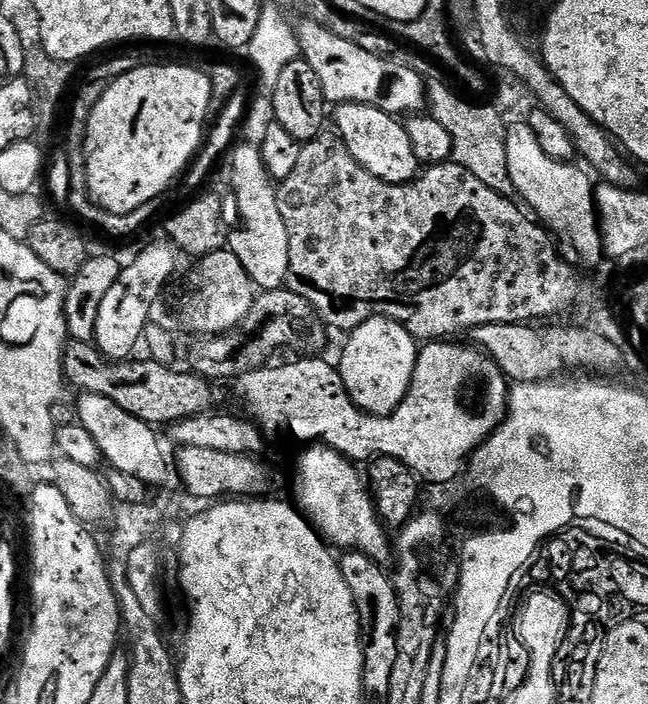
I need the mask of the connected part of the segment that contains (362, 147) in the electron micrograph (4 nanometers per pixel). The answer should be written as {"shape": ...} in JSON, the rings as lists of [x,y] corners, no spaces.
{"shape":[[[338,104],[335,105],[334,112],[337,128],[335,131],[339,139],[344,141],[346,150],[350,150],[354,159],[369,170],[370,174],[374,174],[380,181],[394,185],[408,184],[416,179],[422,165],[418,158],[414,158],[410,137],[397,117],[365,104]]]}

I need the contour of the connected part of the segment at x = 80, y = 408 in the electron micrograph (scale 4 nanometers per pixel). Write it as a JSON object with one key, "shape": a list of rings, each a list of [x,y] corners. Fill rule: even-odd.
{"shape":[[[83,393],[79,398],[78,406],[76,405],[77,421],[94,438],[101,457],[107,463],[109,461],[115,471],[134,476],[150,488],[169,485],[172,470],[169,461],[168,464],[164,461],[164,454],[155,434],[157,431],[151,425],[126,414],[120,406],[102,395]]]}

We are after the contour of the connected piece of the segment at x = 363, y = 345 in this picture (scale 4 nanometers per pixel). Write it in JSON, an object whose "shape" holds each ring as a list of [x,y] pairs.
{"shape":[[[375,316],[366,322],[359,324],[357,328],[347,333],[344,344],[344,353],[340,356],[338,371],[342,382],[348,391],[348,397],[354,401],[363,412],[371,412],[373,416],[387,416],[402,402],[402,398],[408,392],[412,381],[412,375],[416,369],[416,357],[418,355],[418,341],[410,335],[403,324],[391,320],[385,316]]]}

